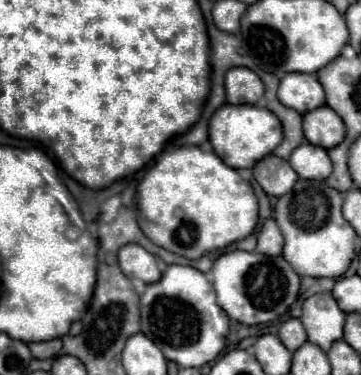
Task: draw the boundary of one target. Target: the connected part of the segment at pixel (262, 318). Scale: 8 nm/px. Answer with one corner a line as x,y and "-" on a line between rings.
229,251
223,253
211,269
211,281
217,293
217,303
219,307
225,309
225,313
245,325
259,325
259,323
267,323
273,321
277,317
281,317
295,301
297,301
297,293
299,293
299,285
301,285
301,277
293,271
293,267
279,255
279,257
267,257
267,255
259,255
259,253
249,253
249,251

